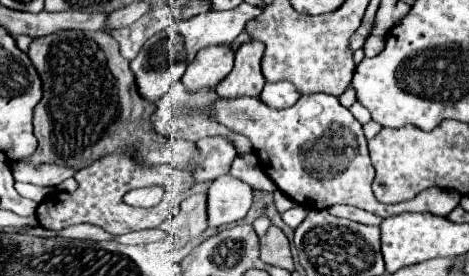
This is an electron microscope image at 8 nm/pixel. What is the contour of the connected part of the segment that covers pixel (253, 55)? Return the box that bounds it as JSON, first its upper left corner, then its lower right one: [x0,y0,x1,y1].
[215,41,265,97]

